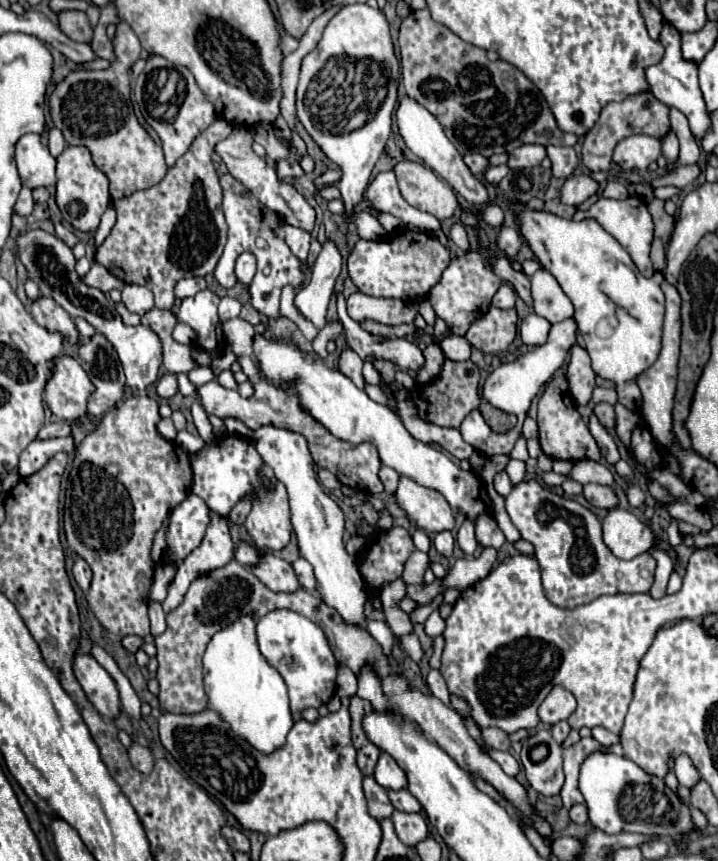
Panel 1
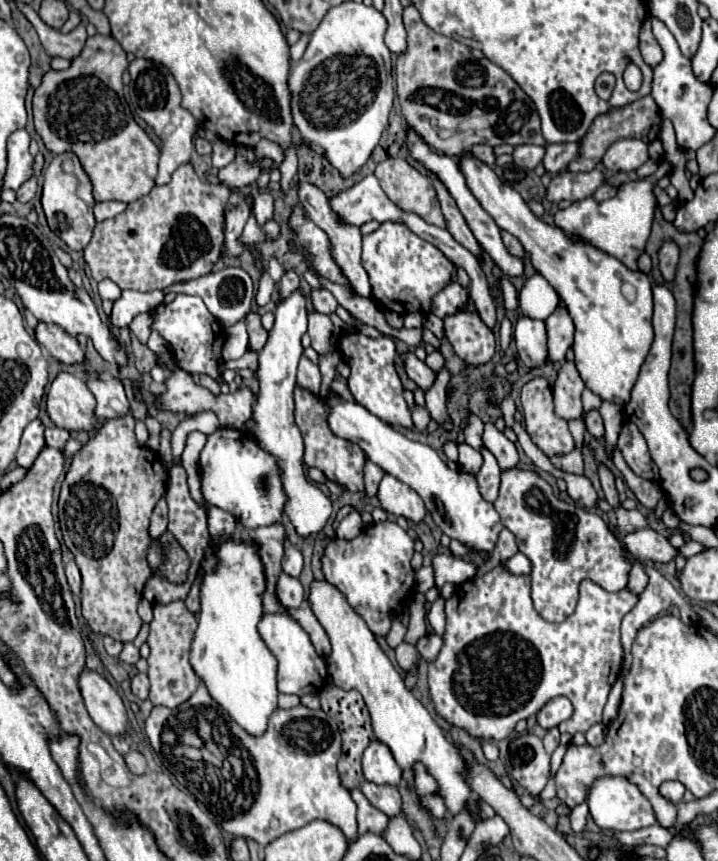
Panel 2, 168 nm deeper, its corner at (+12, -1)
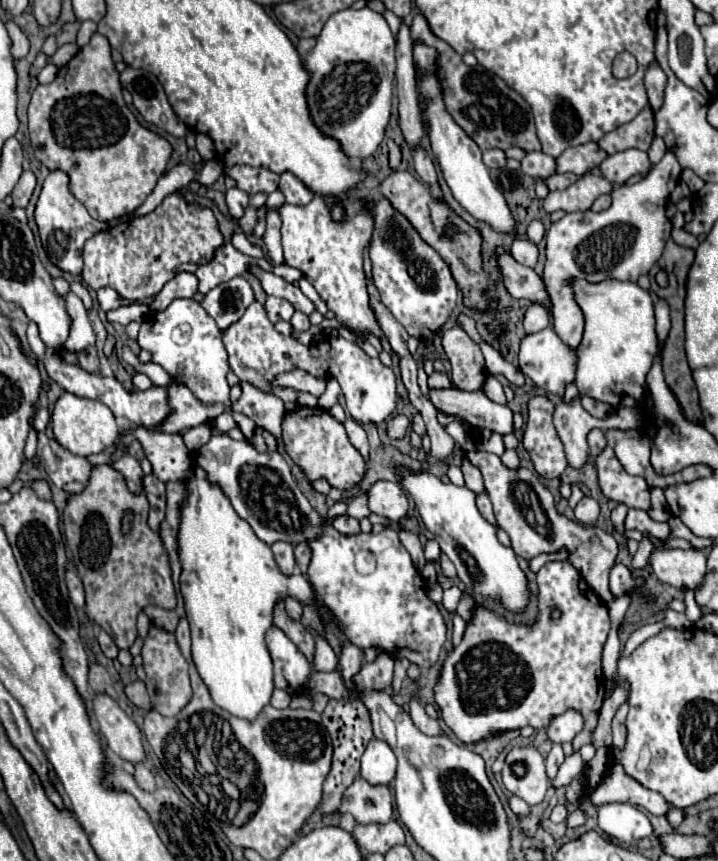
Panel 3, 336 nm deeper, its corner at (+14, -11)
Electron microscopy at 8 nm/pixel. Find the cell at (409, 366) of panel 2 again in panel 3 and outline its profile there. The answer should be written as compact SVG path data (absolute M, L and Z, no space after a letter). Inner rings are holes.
M454 386L446 390L430 390L430 400L444 412L464 418L468 424L472 424L472 428L486 428L502 436L514 432L512 410L492 402L482 388L478 392L458 392Z

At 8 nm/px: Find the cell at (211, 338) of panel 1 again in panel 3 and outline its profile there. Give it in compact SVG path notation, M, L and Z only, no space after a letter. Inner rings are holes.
M176 298L164 312L146 314L138 332L138 344L142 350L150 352L150 362L160 364L174 382L188 386L200 402L230 402L230 386L226 380L230 366L222 342L222 330L200 302L192 298Z

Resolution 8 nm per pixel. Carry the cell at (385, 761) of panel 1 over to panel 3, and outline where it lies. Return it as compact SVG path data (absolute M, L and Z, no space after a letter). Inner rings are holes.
M372 738L362 754L362 778L370 784L390 784L396 774L396 756L392 748L378 738Z

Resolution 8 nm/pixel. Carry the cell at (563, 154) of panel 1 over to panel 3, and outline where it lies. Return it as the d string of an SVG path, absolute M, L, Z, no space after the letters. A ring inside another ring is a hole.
M588 142L582 146L568 148L562 156L558 156L556 162L558 162L558 172L572 172L576 176L582 176L598 168L604 158L608 158L608 154L596 142Z

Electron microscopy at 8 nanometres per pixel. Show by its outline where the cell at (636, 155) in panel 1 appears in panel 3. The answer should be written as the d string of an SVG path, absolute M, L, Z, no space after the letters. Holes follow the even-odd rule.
M622 150L612 156L608 156L598 168L604 178L608 178L612 184L624 184L630 176L646 174L650 170L652 162L648 160L648 154L642 150Z

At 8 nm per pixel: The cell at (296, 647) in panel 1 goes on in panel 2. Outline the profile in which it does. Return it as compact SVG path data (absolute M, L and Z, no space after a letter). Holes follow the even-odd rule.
M264 614L258 622L258 632L266 642L268 650L278 660L278 692L280 694L318 694L328 678L326 660L316 654L308 632L294 622L288 614Z

